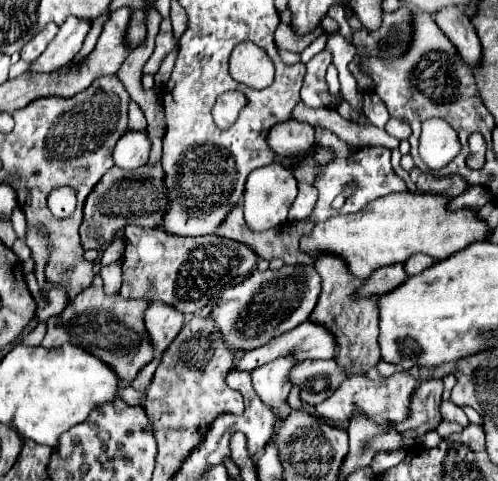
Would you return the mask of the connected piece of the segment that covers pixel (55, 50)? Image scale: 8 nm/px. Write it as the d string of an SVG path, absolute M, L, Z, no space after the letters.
M70 16L62 26L56 36L56 40L44 50L40 60L32 62L30 72L44 72L50 74L58 70L62 64L70 62L82 48L82 42L86 34L90 32L90 20Z

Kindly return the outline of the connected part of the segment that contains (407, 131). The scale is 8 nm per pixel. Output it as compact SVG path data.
M390 118L388 124L386 124L386 132L398 140L408 140L410 134L412 134L412 128L408 122L404 120L398 120L398 118Z

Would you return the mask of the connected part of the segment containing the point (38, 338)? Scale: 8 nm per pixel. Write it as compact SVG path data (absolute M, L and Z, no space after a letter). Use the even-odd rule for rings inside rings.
M40 322L28 336L24 336L22 340L22 345L26 346L40 346L42 343L42 338L46 334L46 322Z

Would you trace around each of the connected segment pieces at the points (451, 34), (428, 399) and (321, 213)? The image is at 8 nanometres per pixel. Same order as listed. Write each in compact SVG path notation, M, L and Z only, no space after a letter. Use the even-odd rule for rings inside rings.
M456 6L442 8L440 12L434 14L434 18L436 18L436 24L442 28L442 32L446 32L446 36L458 48L464 62L468 62L470 68L476 68L482 48L470 18Z
M430 378L418 384L416 392L410 400L410 414L408 420L394 424L394 428L408 438L420 438L422 434L434 430L440 424L440 402L442 402L442 380Z
M316 126L316 144L322 146L322 148L330 148L334 152L334 160L330 160L328 164L324 164L314 180L314 186L318 190L318 200L316 200L316 206L310 214L310 218L314 222L320 222L320 220L328 220L336 214L354 214L354 212L360 212L368 202L380 198L380 196L386 196L390 192L404 192L404 188L398 186L398 190L384 190L384 178L382 178L382 164L380 164L380 156L374 156L374 150L352 150L352 148L346 148L346 142L338 142L338 138L330 138L330 134L326 134L324 128L318 128ZM350 182L356 182L358 184L358 190L346 200L346 204L340 208L340 210L334 210L332 208L332 200L344 190L346 184Z

